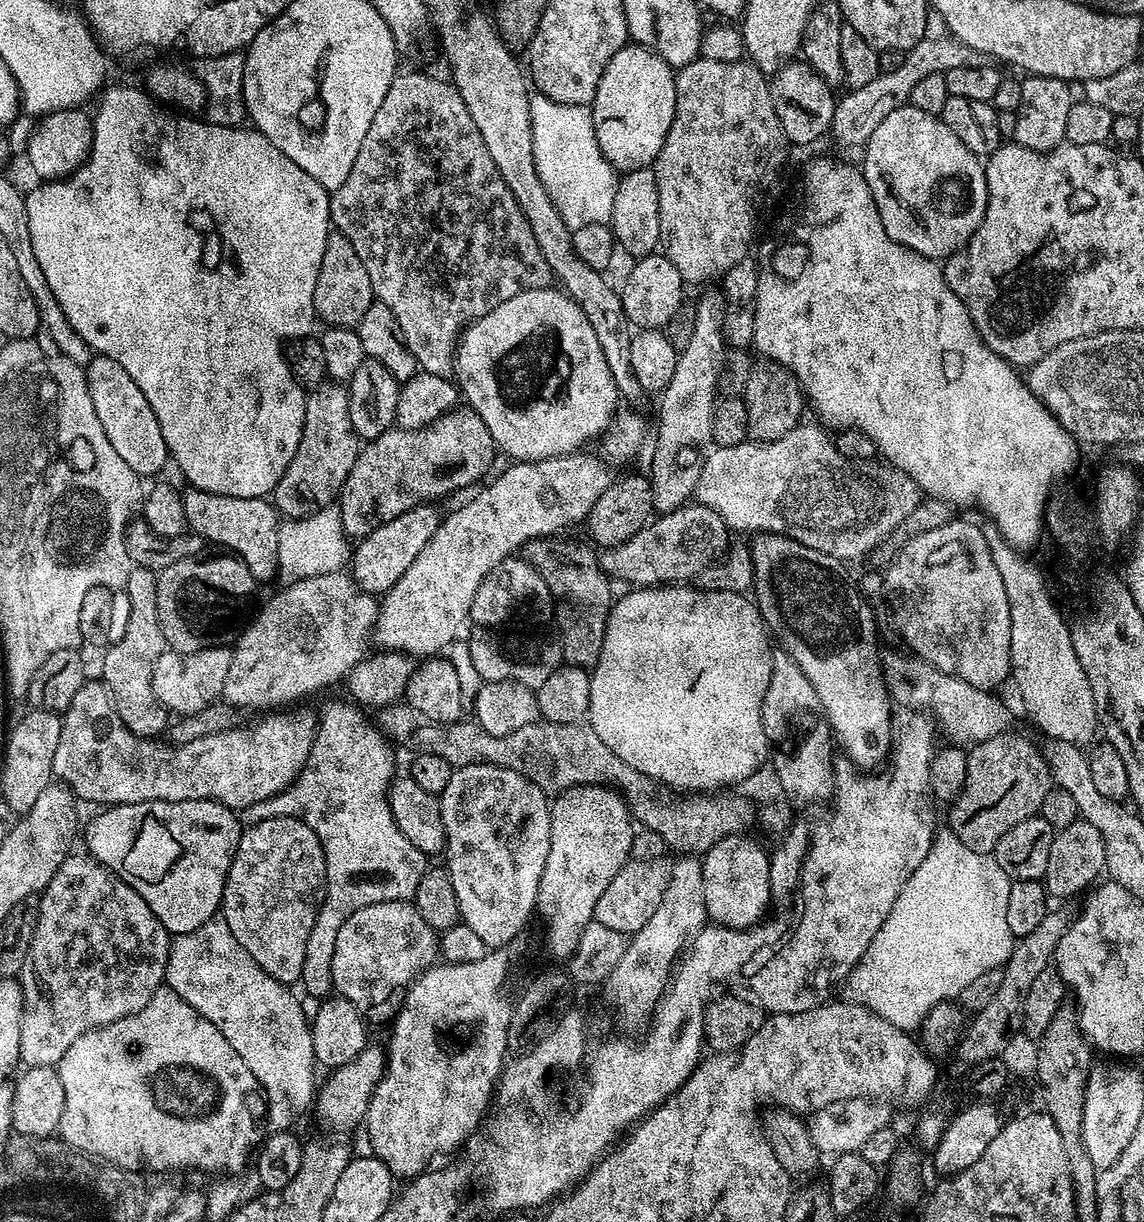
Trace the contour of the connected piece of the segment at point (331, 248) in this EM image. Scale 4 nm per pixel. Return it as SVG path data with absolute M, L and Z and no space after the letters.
M329 231L326 250L322 254L322 266L318 270L318 282L314 286L316 316L324 319L324 324L328 326L356 326L359 325L362 314L366 314L373 303L370 274L366 271L366 266L362 266L358 250L354 250L346 234Z

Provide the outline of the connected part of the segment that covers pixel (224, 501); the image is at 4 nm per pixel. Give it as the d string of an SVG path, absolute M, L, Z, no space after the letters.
M189 487L187 491L183 493L183 498L189 529L209 545L221 544L224 547L221 549L239 556L256 581L274 579L276 572L281 571L282 527L280 528L280 520L276 517L277 509L267 499L258 496L227 496L194 487Z

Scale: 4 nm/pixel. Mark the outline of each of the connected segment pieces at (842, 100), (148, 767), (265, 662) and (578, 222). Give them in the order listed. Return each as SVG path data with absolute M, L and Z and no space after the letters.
M944 34L941 40L931 40L931 38L921 40L907 53L902 70L884 72L869 85L845 91L845 96L841 95L837 99L830 136L848 148L858 147L857 149L859 149L861 146L867 145L874 130L878 130L878 126L882 126L882 121L891 112L909 103L918 78L926 78L926 74L931 72L944 72L958 66L965 59L964 54L966 52L960 40L948 34Z
M85 679L84 685L74 694L74 702L70 702L70 706L63 712L58 750L54 750L53 773L67 781L81 801L94 800L115 806L151 800L216 800L233 810L252 810L256 802L270 799L292 787L301 773L309 767L312 743L317 743L318 740L318 716L316 720L312 712L292 712L296 710L276 710L265 715L268 717L253 728L229 726L223 732L194 738L194 742L168 746L165 752L156 752L145 760L139 760L136 757L137 737L118 718L107 687L99 679L96 680Z
M343 571L305 576L292 583L296 584L269 598L268 605L245 630L240 645L235 645L230 664L232 680L280 680L280 684L290 684L292 690L296 686L296 690L308 688L316 694L327 684L332 684L343 676L345 679L361 661L360 643L376 623L377 597L361 592L352 583L351 575Z
M547 98L532 100L532 140L536 143L536 169L569 230L591 224L608 224L612 207L616 205L618 176L596 141L592 114L587 107L575 104L556 104Z

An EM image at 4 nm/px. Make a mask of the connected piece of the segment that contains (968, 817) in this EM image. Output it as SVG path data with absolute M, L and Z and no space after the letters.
M1001 734L983 740L981 744L971 745L967 753L968 765L964 782L960 785L960 792L950 804L952 809L948 812L947 827L970 850L981 854L995 853L998 838L1002 838L1002 834L1006 834L1010 826L1018 826L1018 822L1037 815L1044 807L1046 794L1054 787L1043 751L1039 747L1035 748L1026 737L1012 735Z

